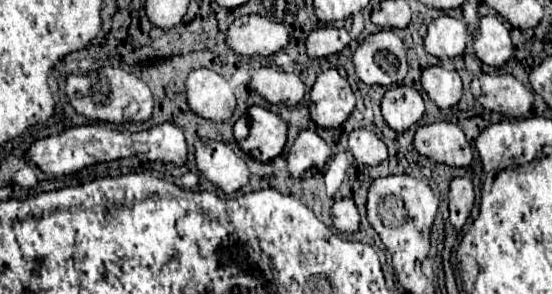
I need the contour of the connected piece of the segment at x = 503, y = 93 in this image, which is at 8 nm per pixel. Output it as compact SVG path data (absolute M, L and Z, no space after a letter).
M481 75L473 79L471 91L475 99L489 111L505 117L527 117L535 95L513 75Z

